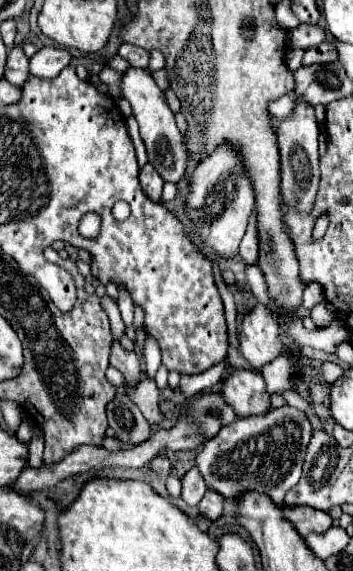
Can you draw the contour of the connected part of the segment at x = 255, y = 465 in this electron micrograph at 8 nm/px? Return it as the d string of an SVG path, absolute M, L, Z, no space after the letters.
M284 405L270 409L264 415L238 417L230 425L222 427L206 443L202 453L196 457L196 463L208 487L226 499L236 499L244 491L258 491L272 497L272 501L282 507L286 493L300 481L310 435L312 425L308 417L302 411Z

